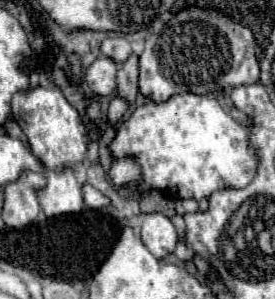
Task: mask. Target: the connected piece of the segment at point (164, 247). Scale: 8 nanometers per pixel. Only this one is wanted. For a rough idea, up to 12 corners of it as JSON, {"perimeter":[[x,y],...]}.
{"perimeter":[[159,212],[143,214],[141,238],[157,258],[173,254],[177,232]]}

